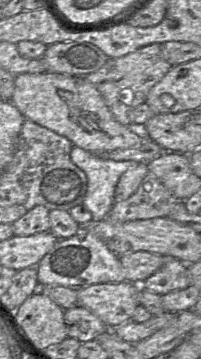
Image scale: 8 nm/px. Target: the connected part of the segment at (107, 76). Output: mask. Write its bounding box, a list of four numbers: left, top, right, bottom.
[75,43,171,126]

